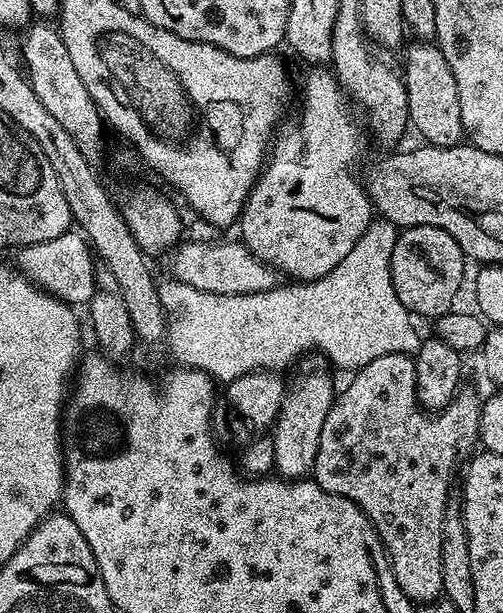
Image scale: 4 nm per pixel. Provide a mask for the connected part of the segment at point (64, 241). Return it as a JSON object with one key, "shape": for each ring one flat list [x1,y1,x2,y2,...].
{"shape":[[77,229,65,230,60,236,56,236,56,240,44,240,40,244,21,247,17,254,16,266,21,274,53,298,59,298,78,308,81,307,81,302,82,305,89,303,90,297,94,295,96,254,89,241]]}

